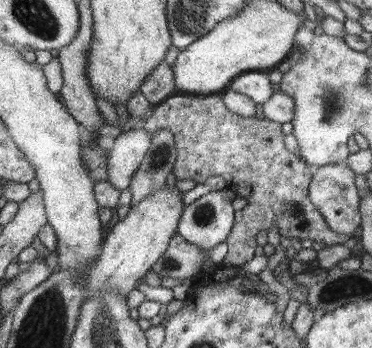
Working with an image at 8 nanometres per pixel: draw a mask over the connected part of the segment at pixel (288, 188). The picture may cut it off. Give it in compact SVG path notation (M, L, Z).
M175 93L141 115L134 117L129 113L126 119L118 118L118 127L123 132L142 127L151 135L168 129L174 136L177 160L173 166L177 181L192 179L197 184L206 182L208 177L220 175L226 187L237 197L246 199L244 208L238 210L233 233L227 238L228 251L221 266L233 269L243 266L254 257L258 247L256 237L260 231L278 227L284 237L309 239L309 242L324 245L342 245L350 236L332 231L318 208L310 203L309 185L312 179L306 162L296 153L284 147L284 133L278 123L266 119L266 145L264 145L264 121L255 115L239 116L231 112L216 95L190 96Z

